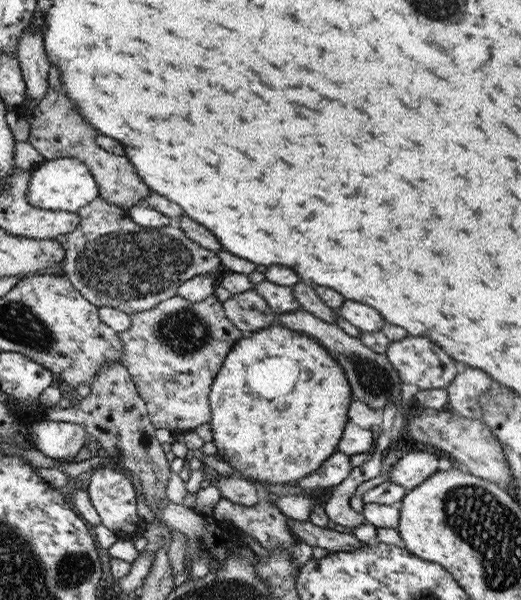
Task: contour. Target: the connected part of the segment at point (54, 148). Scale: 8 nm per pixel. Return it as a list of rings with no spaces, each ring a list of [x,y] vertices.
[[[49,87],[40,102],[32,100],[26,91],[23,103],[16,110],[30,123],[29,143],[45,159],[73,157],[83,161],[94,175],[99,186],[99,196],[104,200],[128,210],[132,206],[140,205],[140,200],[144,200],[152,192],[136,173],[135,167],[129,159],[120,154],[112,154],[99,146],[98,130],[80,116],[76,105],[60,89]]]

